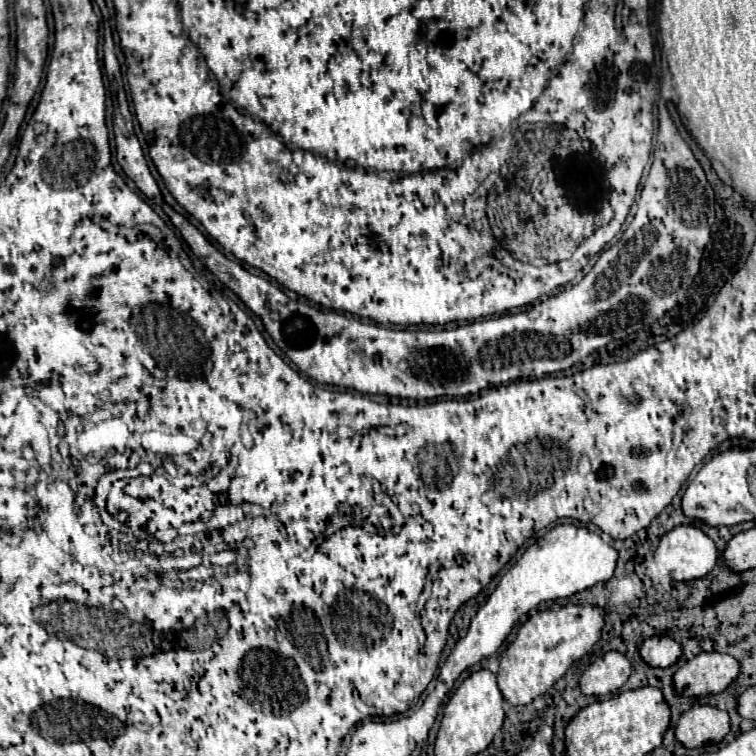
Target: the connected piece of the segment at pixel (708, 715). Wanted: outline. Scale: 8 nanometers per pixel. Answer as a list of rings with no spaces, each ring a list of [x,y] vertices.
[[[697,705],[685,711],[675,727],[675,739],[687,747],[697,749],[705,743],[719,743],[729,733],[729,715],[711,705]]]

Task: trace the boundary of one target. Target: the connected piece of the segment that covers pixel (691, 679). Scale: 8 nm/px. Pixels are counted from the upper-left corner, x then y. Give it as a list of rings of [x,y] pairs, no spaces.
[[[699,653],[677,669],[673,681],[683,697],[699,697],[723,691],[739,673],[739,663],[725,653]]]

